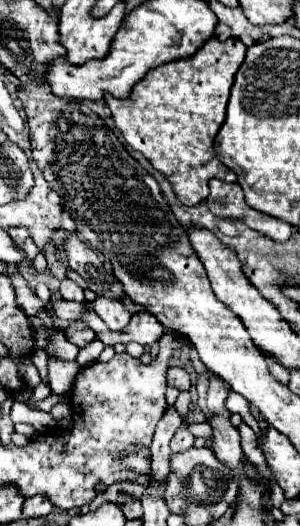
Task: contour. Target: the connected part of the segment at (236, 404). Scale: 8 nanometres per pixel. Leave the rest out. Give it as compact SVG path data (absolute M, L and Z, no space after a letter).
M231 391L226 399L225 405L231 413L238 413L242 417L243 422L254 430L259 440L261 429L258 425L258 421L250 413L249 403L246 399L239 393Z

